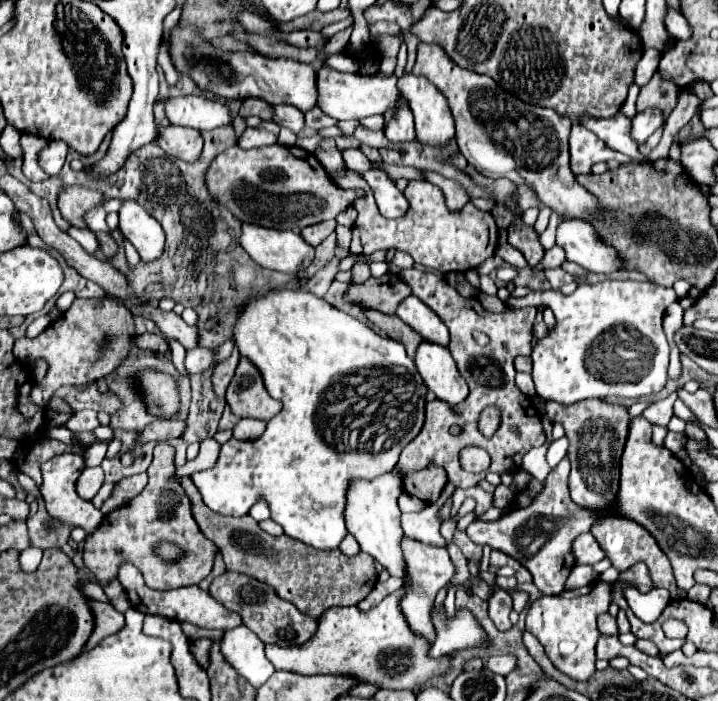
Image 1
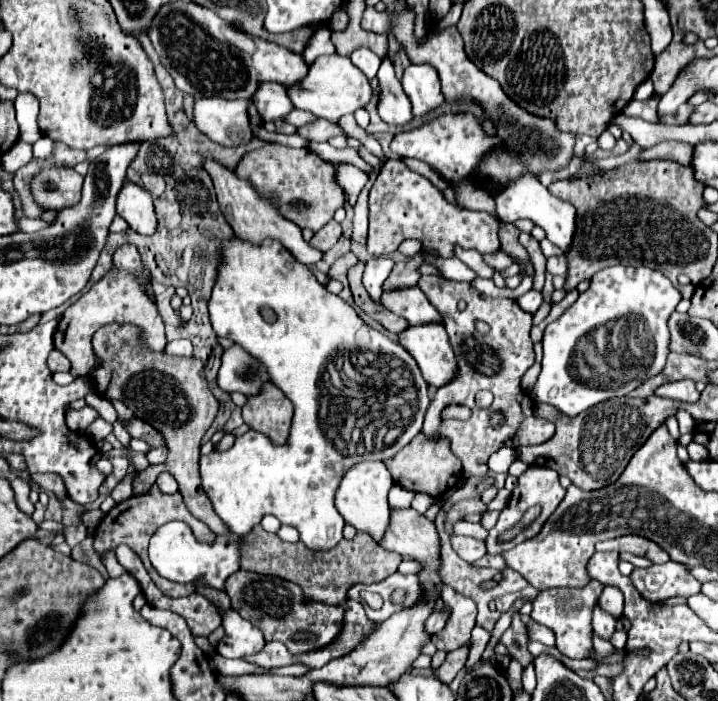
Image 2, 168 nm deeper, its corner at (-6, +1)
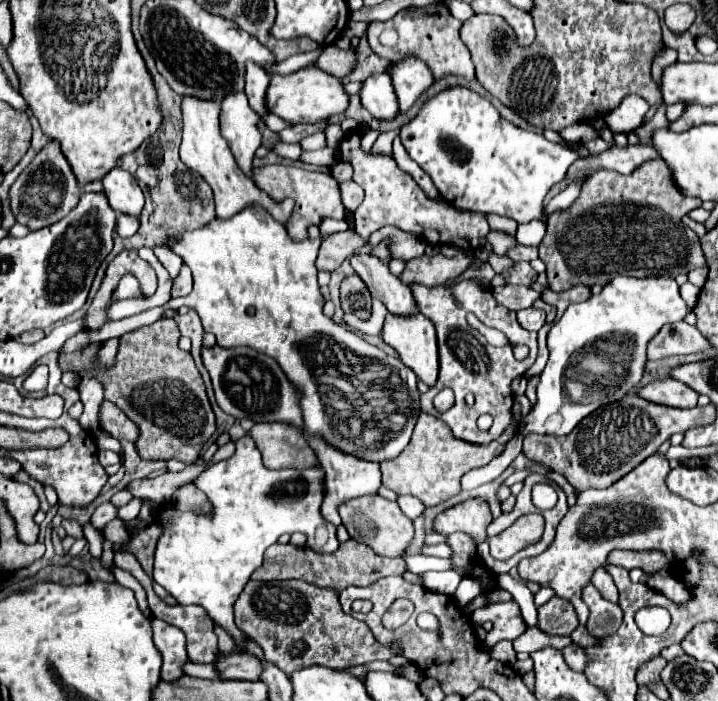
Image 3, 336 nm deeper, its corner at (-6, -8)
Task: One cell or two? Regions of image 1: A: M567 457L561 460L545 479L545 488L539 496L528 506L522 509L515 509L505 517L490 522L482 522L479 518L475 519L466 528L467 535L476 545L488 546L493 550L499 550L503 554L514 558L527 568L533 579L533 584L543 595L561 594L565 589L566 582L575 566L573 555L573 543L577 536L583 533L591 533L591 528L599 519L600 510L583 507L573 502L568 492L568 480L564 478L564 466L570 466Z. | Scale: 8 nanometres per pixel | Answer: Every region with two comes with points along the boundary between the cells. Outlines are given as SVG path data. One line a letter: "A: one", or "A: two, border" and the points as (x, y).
A: one

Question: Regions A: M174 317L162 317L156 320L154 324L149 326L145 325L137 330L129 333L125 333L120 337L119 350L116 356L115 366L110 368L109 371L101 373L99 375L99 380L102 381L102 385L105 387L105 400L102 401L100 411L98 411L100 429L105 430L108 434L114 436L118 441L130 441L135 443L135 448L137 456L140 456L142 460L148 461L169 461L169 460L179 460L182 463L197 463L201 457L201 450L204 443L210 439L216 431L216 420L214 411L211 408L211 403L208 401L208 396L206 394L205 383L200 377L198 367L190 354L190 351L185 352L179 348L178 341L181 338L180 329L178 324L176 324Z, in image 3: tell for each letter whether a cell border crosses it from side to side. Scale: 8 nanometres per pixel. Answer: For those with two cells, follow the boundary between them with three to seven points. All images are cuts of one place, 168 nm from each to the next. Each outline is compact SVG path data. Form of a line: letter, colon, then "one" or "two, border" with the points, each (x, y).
A: two, border (105, 399), (111, 401), (137, 427), (138, 434), (135, 443)

